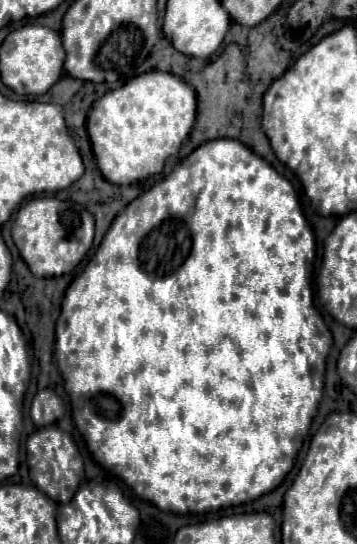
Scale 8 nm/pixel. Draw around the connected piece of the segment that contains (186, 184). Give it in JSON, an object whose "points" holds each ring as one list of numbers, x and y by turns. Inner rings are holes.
{"points":[[222,138,200,144,162,181,130,202,112,222,94,260,88,262,86,270,66,288,62,312,56,322,54,358,64,376,72,417,94,460,122,478,140,498,156,504,164,512,184,514,188,510,198,512,212,506,238,506,280,486,292,470,294,458,302,446,302,442,294,442,294,438,296,434,308,432,310,420,322,398,326,356,332,348,332,334,312,306,314,257,315,237,301,210,294,186,238,140],[132,382,138,384,136,388,142,390,140,394,134,394,138,390,132,390]]}

